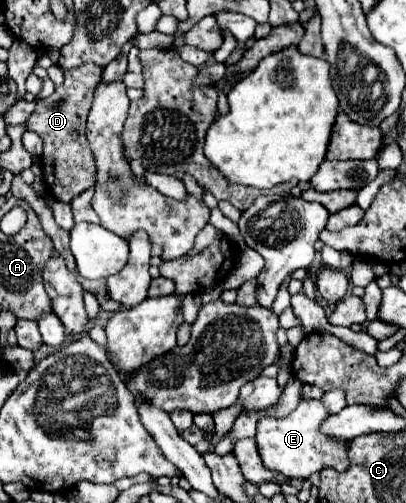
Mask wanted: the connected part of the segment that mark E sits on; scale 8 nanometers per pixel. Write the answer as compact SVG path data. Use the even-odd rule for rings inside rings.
M303 399L297 409L283 417L261 417L257 423L257 447L263 459L263 465L295 479L309 479L313 473L319 473L327 467L335 471L347 471L349 457L347 457L347 439L335 439L321 435L321 425L329 417L329 409L323 401L309 401Z

